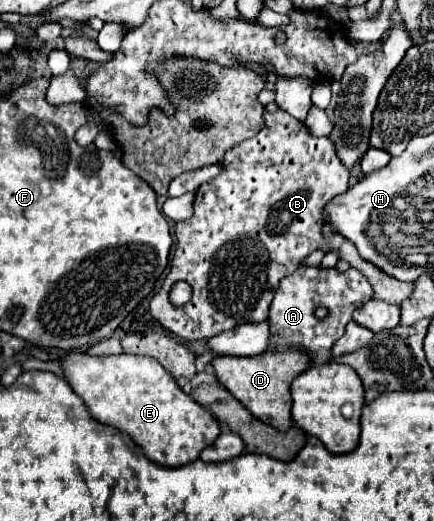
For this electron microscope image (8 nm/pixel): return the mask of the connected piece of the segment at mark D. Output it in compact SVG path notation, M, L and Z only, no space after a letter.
M299 349L265 351L255 357L215 357L215 375L259 421L281 431L291 429L291 383L297 375L311 367L311 357Z

